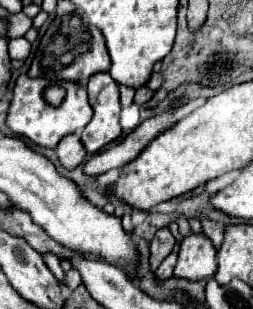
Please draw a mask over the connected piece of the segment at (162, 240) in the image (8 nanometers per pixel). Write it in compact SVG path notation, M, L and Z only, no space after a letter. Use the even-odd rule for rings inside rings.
M161 229L157 231L155 239L151 241L149 245L149 251L151 251L151 257L149 257L149 269L155 271L159 267L159 263L173 251L173 245L175 245L175 239L171 235L169 229Z

